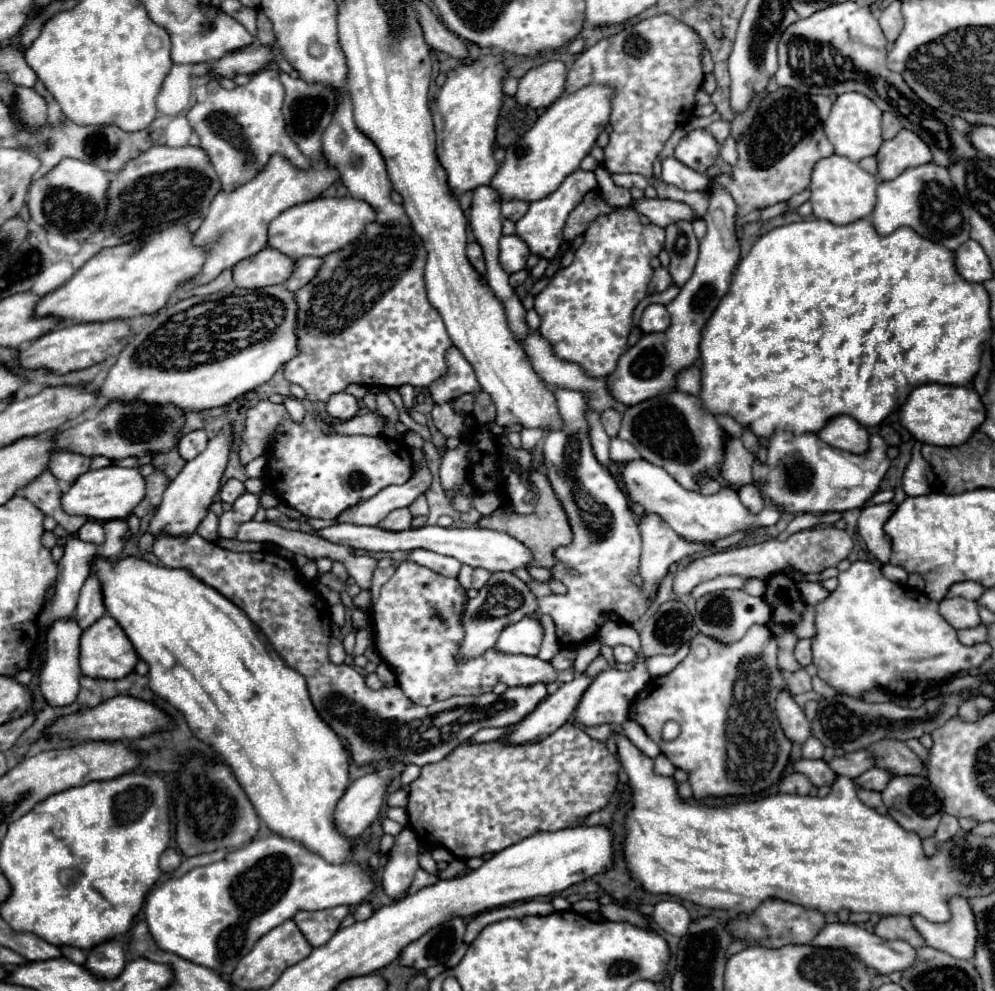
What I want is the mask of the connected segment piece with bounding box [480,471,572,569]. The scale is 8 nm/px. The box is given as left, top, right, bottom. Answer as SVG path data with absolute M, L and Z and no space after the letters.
M532 471L530 481L536 485L538 495L540 495L536 511L532 515L518 515L512 507L500 507L492 515L482 517L480 527L510 533L514 539L522 541L524 545L528 545L532 549L534 563L538 567L548 567L550 569L550 567L556 565L556 555L554 555L556 547L564 547L564 545L572 543L572 529L568 527L568 515L564 515L564 507L560 507L560 499L556 499L556 493L552 491L552 485L548 483L548 477L540 471Z

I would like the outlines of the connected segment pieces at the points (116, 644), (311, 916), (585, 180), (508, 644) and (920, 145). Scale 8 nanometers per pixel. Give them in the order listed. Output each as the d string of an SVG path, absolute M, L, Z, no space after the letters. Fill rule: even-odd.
M110 615L100 617L96 623L92 623L88 629L82 631L82 637L80 637L82 675L104 677L104 679L122 679L134 671L136 661L138 661L138 655L130 643L130 639L126 637L122 627Z
M332 907L324 911L298 911L294 915L296 925L312 947L324 945L340 927L340 921L350 913L350 907Z
M582 169L574 171L564 179L564 183L552 195L530 203L528 213L516 223L516 235L530 247L532 253L538 253L540 257L554 257L556 249L562 243L562 227L566 223L566 217L588 191L596 191L596 189L598 189L598 183L592 171L582 171Z
M524 617L518 623L506 627L496 643L496 651L502 653L522 653L522 655L538 655L544 639L544 627L540 621Z
M900 131L894 139L884 141L880 151L876 153L878 159L878 179L890 181L896 175L902 175L908 167L920 167L932 161L932 153L928 145L912 131Z

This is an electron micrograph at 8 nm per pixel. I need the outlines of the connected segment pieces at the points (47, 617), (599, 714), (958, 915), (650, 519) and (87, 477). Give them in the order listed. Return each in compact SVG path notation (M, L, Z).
M78 537L68 539L64 547L64 557L58 563L58 577L56 577L56 593L46 603L44 611L40 613L38 621L42 625L50 625L56 619L70 617L76 609L78 593L90 575L90 563L96 557L96 545L82 541Z
M638 653L640 661L636 663L636 667L632 671L618 671L618 669L608 669L598 673L592 683L588 685L588 689L582 693L580 703L574 711L574 721L584 725L584 727L596 727L596 725L604 725L604 723L612 723L612 725L622 725L628 719L630 713L630 703L634 701L634 697L644 689L644 685L648 683L650 675L644 669L644 655Z
M964 897L950 899L952 919L948 923L930 923L920 915L912 917L914 927L926 939L928 947L944 951L956 959L972 959L976 951L976 919L972 905Z
M646 515L640 523L640 531L644 539L640 559L640 577L644 583L640 589L646 599L654 599L670 567L684 559L688 553L700 551L706 545L684 541L668 527L666 521L656 515Z
M110 465L98 471L88 471L80 475L70 489L62 495L62 507L68 515L82 515L94 521L110 521L110 519L126 519L134 507L144 497L144 477L138 469L126 469L118 465Z

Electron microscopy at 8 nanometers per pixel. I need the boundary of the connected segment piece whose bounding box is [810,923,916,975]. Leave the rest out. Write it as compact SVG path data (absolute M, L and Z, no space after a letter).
M832 923L826 925L820 935L816 935L816 939L812 939L814 947L840 947L842 951L848 951L852 955L856 955L856 959L860 959L860 963L864 963L866 967L876 969L882 975L888 975L892 971L902 971L906 967L910 967L916 959L916 949L912 945L908 945L906 941L884 941L874 933L868 933L866 929L858 927L858 925L842 925L842 923Z

